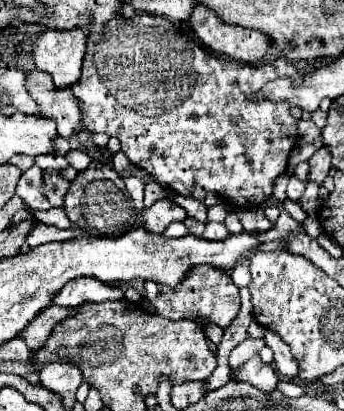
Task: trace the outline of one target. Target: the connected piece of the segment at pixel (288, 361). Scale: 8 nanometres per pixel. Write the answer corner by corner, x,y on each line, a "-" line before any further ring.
266,331
264,335
266,345
274,351
274,367
282,377
296,377
298,375
298,361
290,353
290,347
278,337
274,331

